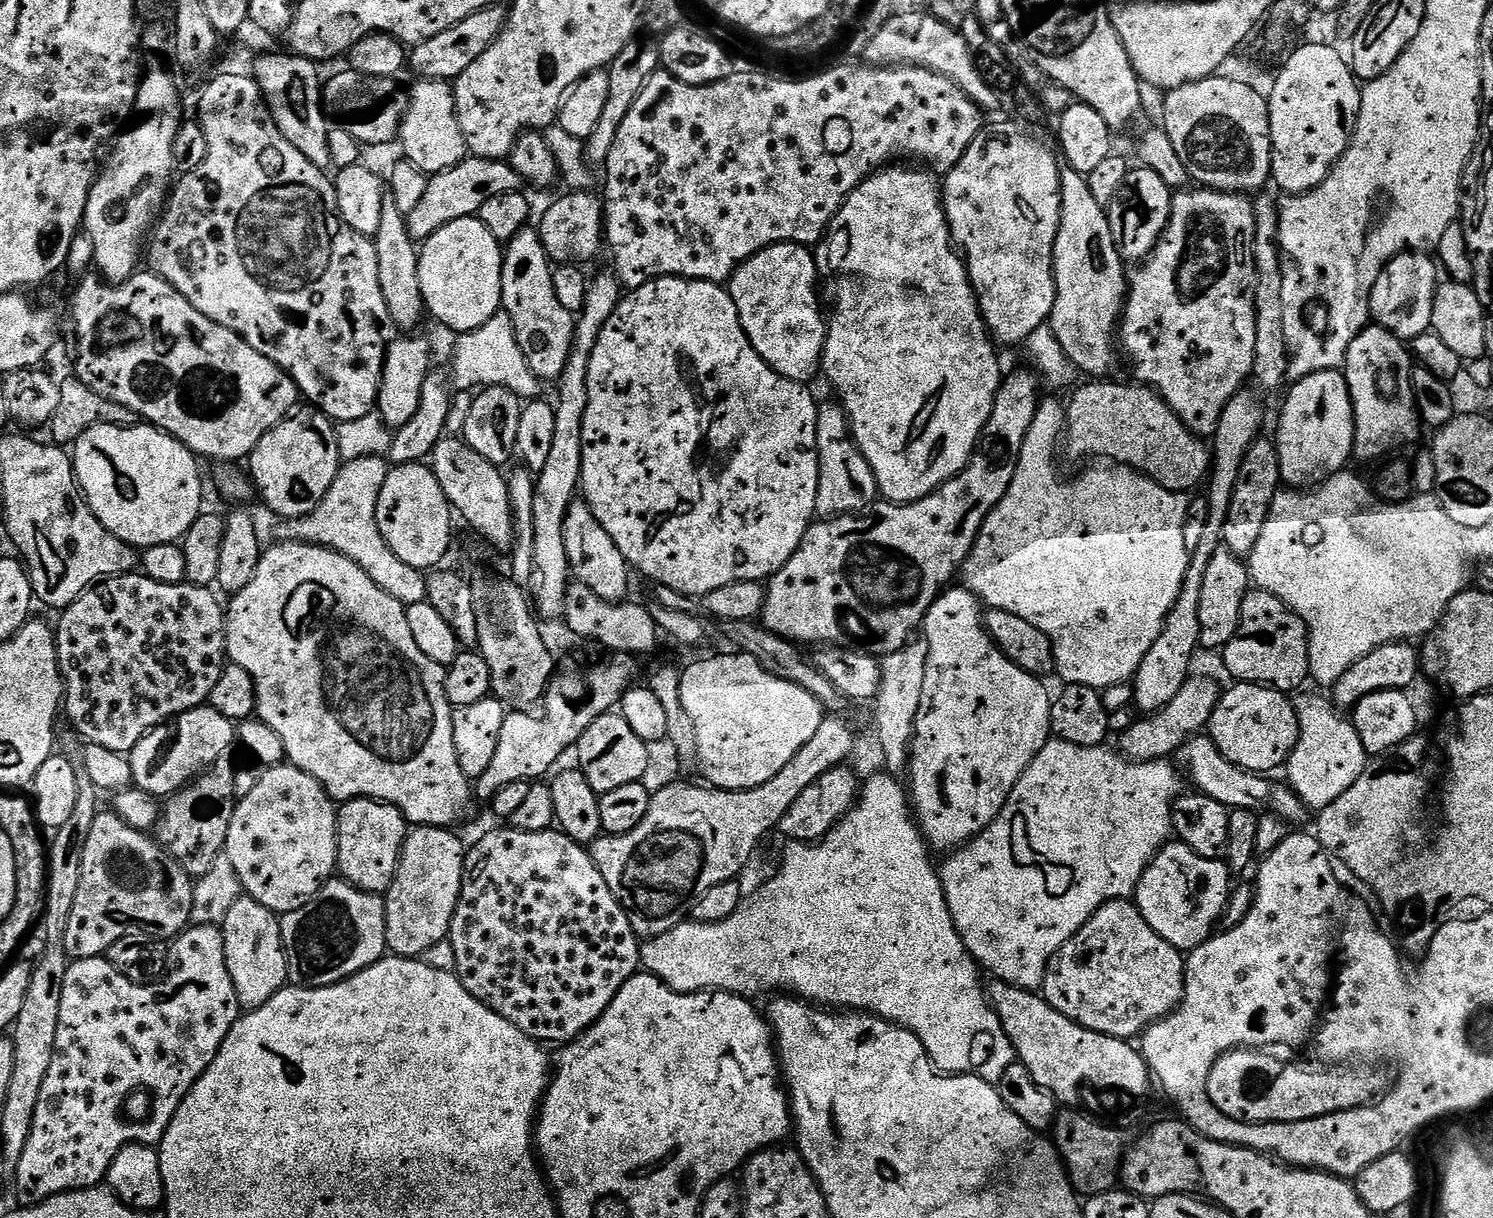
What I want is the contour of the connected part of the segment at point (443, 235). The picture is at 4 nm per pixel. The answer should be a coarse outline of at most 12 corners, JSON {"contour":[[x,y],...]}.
{"contour":[[476,216],[423,241],[418,282],[452,334],[501,311],[501,241]]}

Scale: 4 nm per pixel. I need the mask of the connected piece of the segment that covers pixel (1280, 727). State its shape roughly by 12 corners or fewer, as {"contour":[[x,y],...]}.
{"contour":[[1236,682],[1206,729],[1234,766],[1283,769],[1300,737],[1295,703]]}

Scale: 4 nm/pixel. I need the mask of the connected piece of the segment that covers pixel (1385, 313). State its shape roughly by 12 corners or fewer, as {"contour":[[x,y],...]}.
{"contour":[[1428,252],[1378,274],[1371,319],[1405,342],[1429,331],[1438,287]]}

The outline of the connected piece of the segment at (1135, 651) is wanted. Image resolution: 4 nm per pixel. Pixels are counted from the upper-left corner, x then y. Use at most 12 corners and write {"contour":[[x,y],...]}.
{"contour":[[1041,399],[958,580],[1129,683],[1182,590],[1189,497],[1056,473]]}

